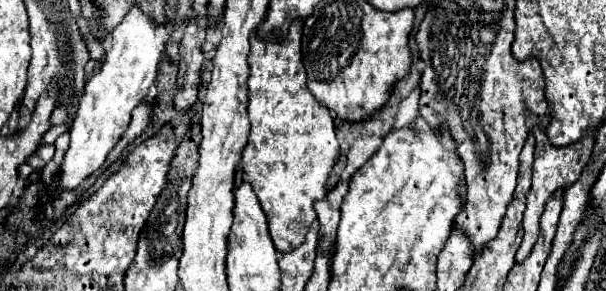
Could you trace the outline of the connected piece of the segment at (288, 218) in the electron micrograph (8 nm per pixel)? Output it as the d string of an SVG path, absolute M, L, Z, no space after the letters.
M293 22L291 30L285 38L257 38L251 36L251 52L249 52L249 122L251 132L247 146L241 156L243 182L253 186L263 212L269 220L269 232L273 244L279 252L295 250L307 236L311 224L317 220L313 204L317 200L327 198L327 178L339 158L339 142L335 138L335 122L327 108L319 106L311 92L307 90L307 76L301 64L301 22Z

